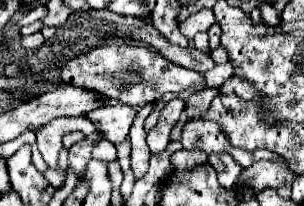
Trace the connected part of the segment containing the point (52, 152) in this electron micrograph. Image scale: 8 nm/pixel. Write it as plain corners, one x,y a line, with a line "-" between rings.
84,116
61,117
41,126
37,134
37,146
49,168
58,170
58,155
62,149
61,136
72,130
83,132
89,140
94,142
101,139
93,123

